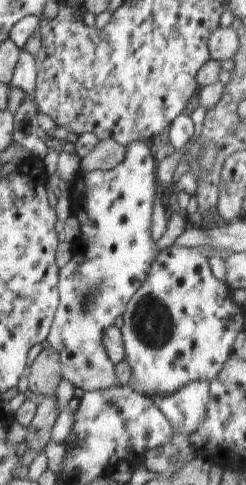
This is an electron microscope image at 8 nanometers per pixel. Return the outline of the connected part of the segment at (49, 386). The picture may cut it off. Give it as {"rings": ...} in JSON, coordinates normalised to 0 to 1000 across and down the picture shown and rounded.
{"rings":[[[179,715],[114,759],[114,794],[138,814],[211,814],[256,779],[236,726]]]}

